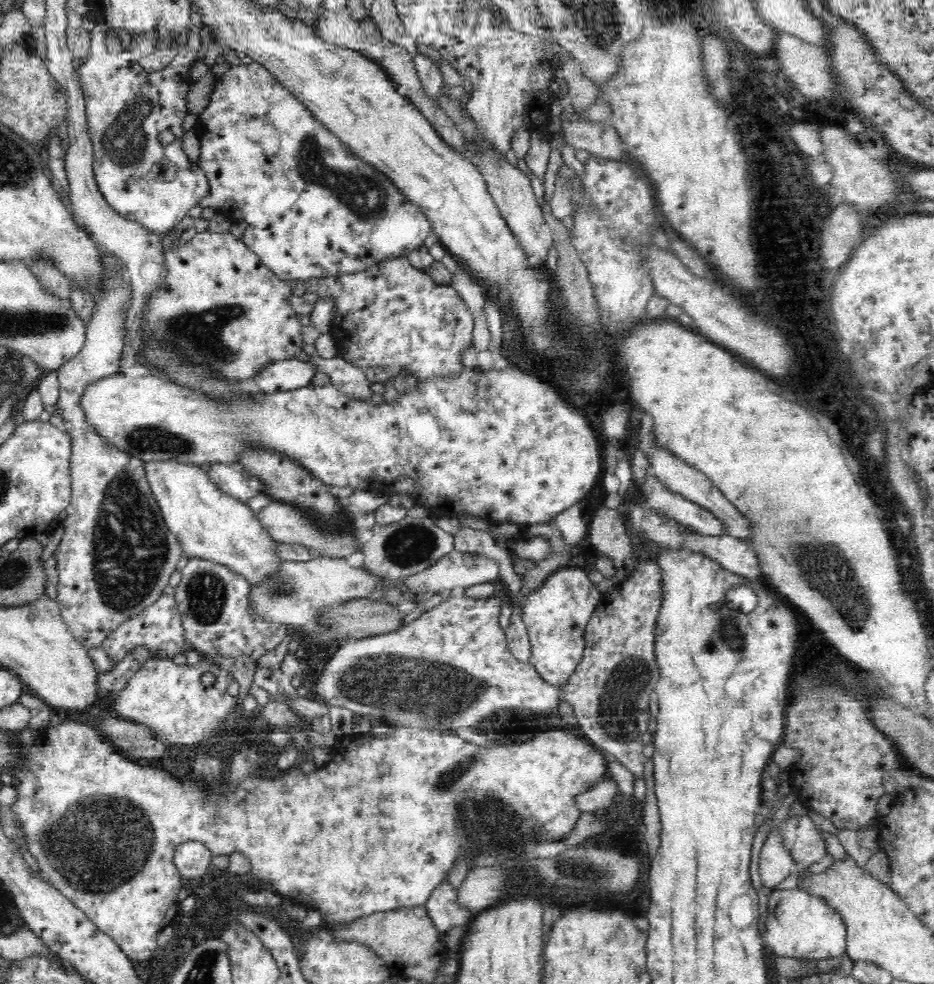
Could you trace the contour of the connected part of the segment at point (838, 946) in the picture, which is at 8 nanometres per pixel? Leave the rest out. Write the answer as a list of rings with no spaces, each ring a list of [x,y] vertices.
[[[796,887],[765,894],[767,904],[765,945],[776,957],[796,958],[800,961],[827,960],[847,953],[847,926],[836,907],[824,897]]]

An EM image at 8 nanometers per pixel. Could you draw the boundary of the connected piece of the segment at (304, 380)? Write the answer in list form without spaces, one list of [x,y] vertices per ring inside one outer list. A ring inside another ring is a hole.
[[[305,357],[272,362],[254,381],[265,393],[311,386],[318,367]]]

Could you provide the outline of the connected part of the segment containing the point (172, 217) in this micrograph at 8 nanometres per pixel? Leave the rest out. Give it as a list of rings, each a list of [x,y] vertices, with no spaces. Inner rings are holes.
[[[95,26],[91,31],[90,57],[78,68],[78,77],[86,97],[88,132],[93,144],[93,168],[98,188],[110,206],[124,218],[138,221],[158,235],[165,235],[188,214],[188,210],[210,196],[210,183],[204,169],[198,162],[192,162],[183,149],[184,120],[188,111],[188,90],[194,82],[190,78],[190,69],[198,58],[196,48],[180,52],[160,70],[150,71],[138,61],[142,57],[157,57],[154,46],[160,43],[160,37],[149,34],[134,35],[122,52],[112,55],[106,45],[107,27]],[[170,130],[176,136],[174,142],[163,146],[158,134]]]

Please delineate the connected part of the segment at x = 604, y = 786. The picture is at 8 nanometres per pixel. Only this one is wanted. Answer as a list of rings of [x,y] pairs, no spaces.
[[[605,774],[602,780],[588,792],[580,794],[576,801],[578,801],[578,808],[584,812],[594,812],[594,810],[604,810],[610,808],[616,802],[616,796],[620,794],[618,788],[618,781],[614,779],[614,775]]]

